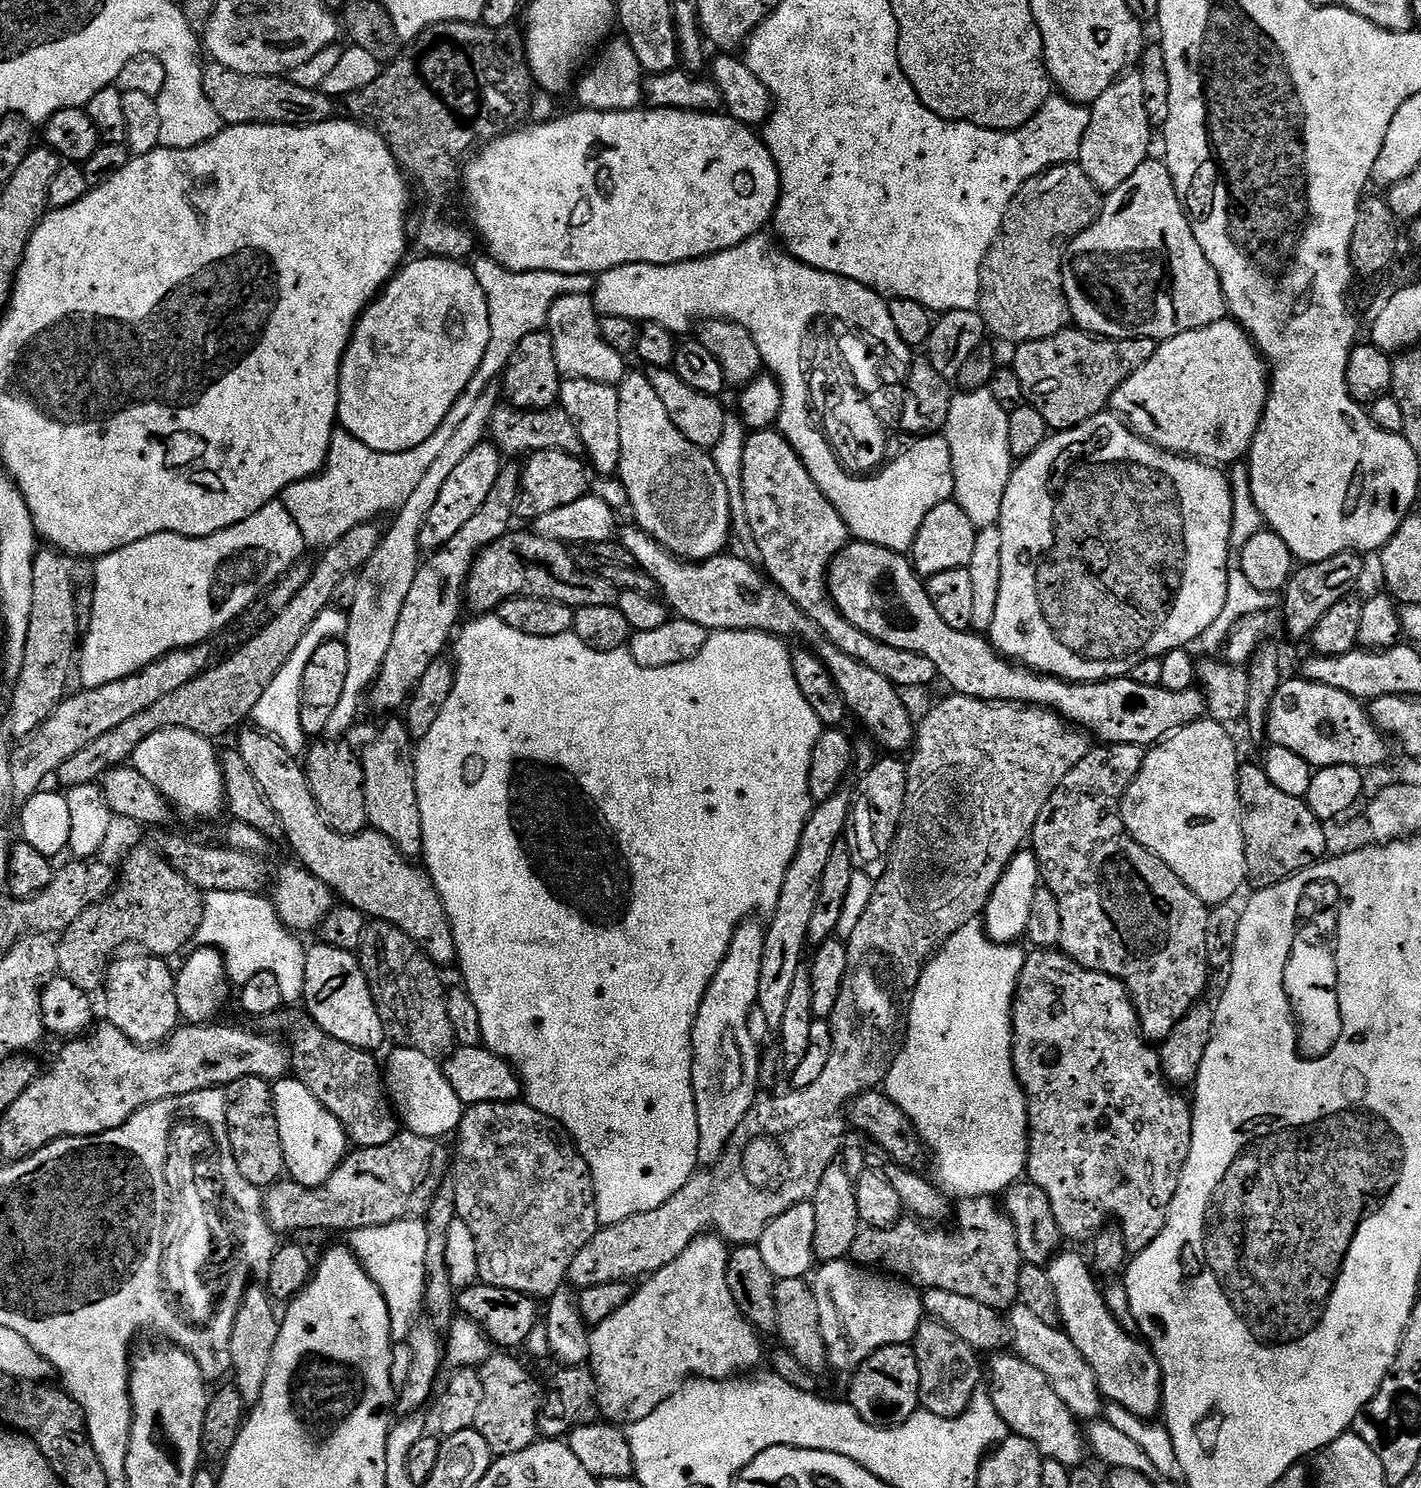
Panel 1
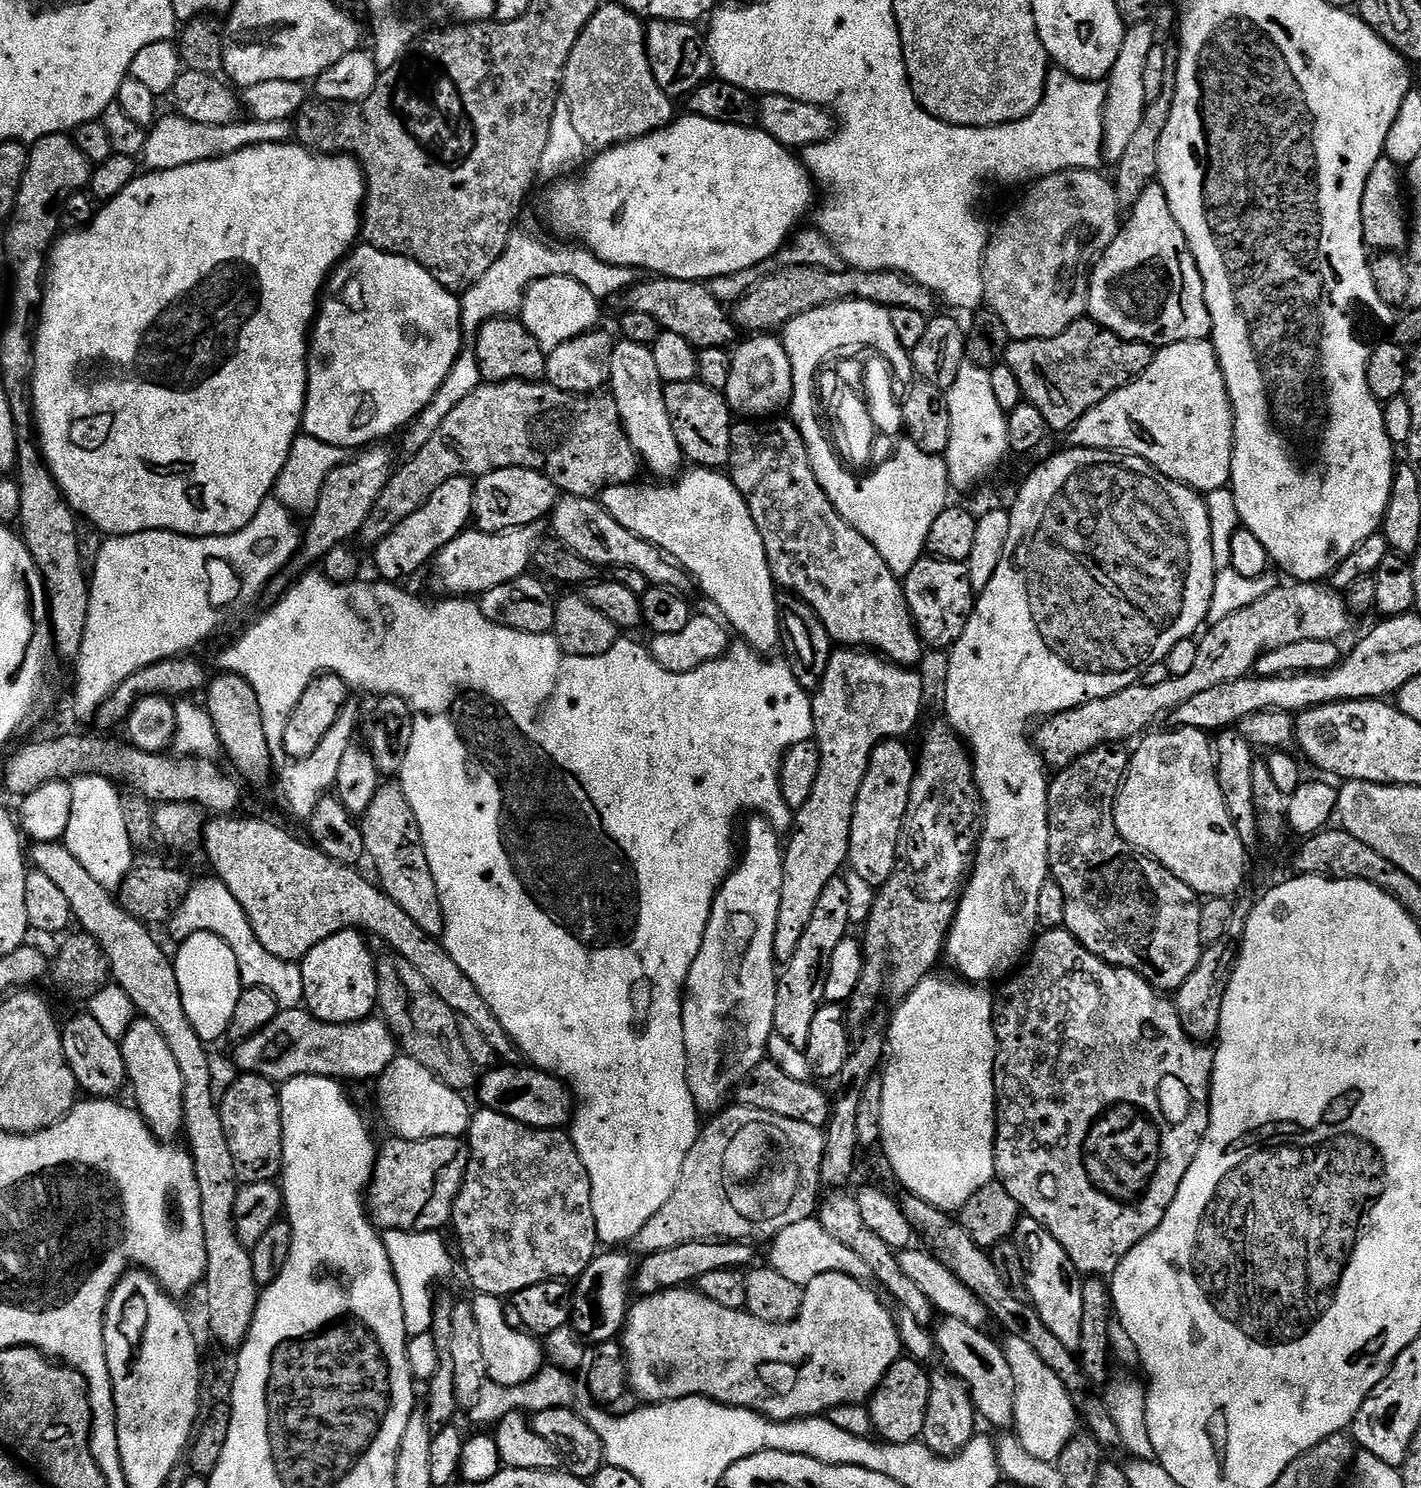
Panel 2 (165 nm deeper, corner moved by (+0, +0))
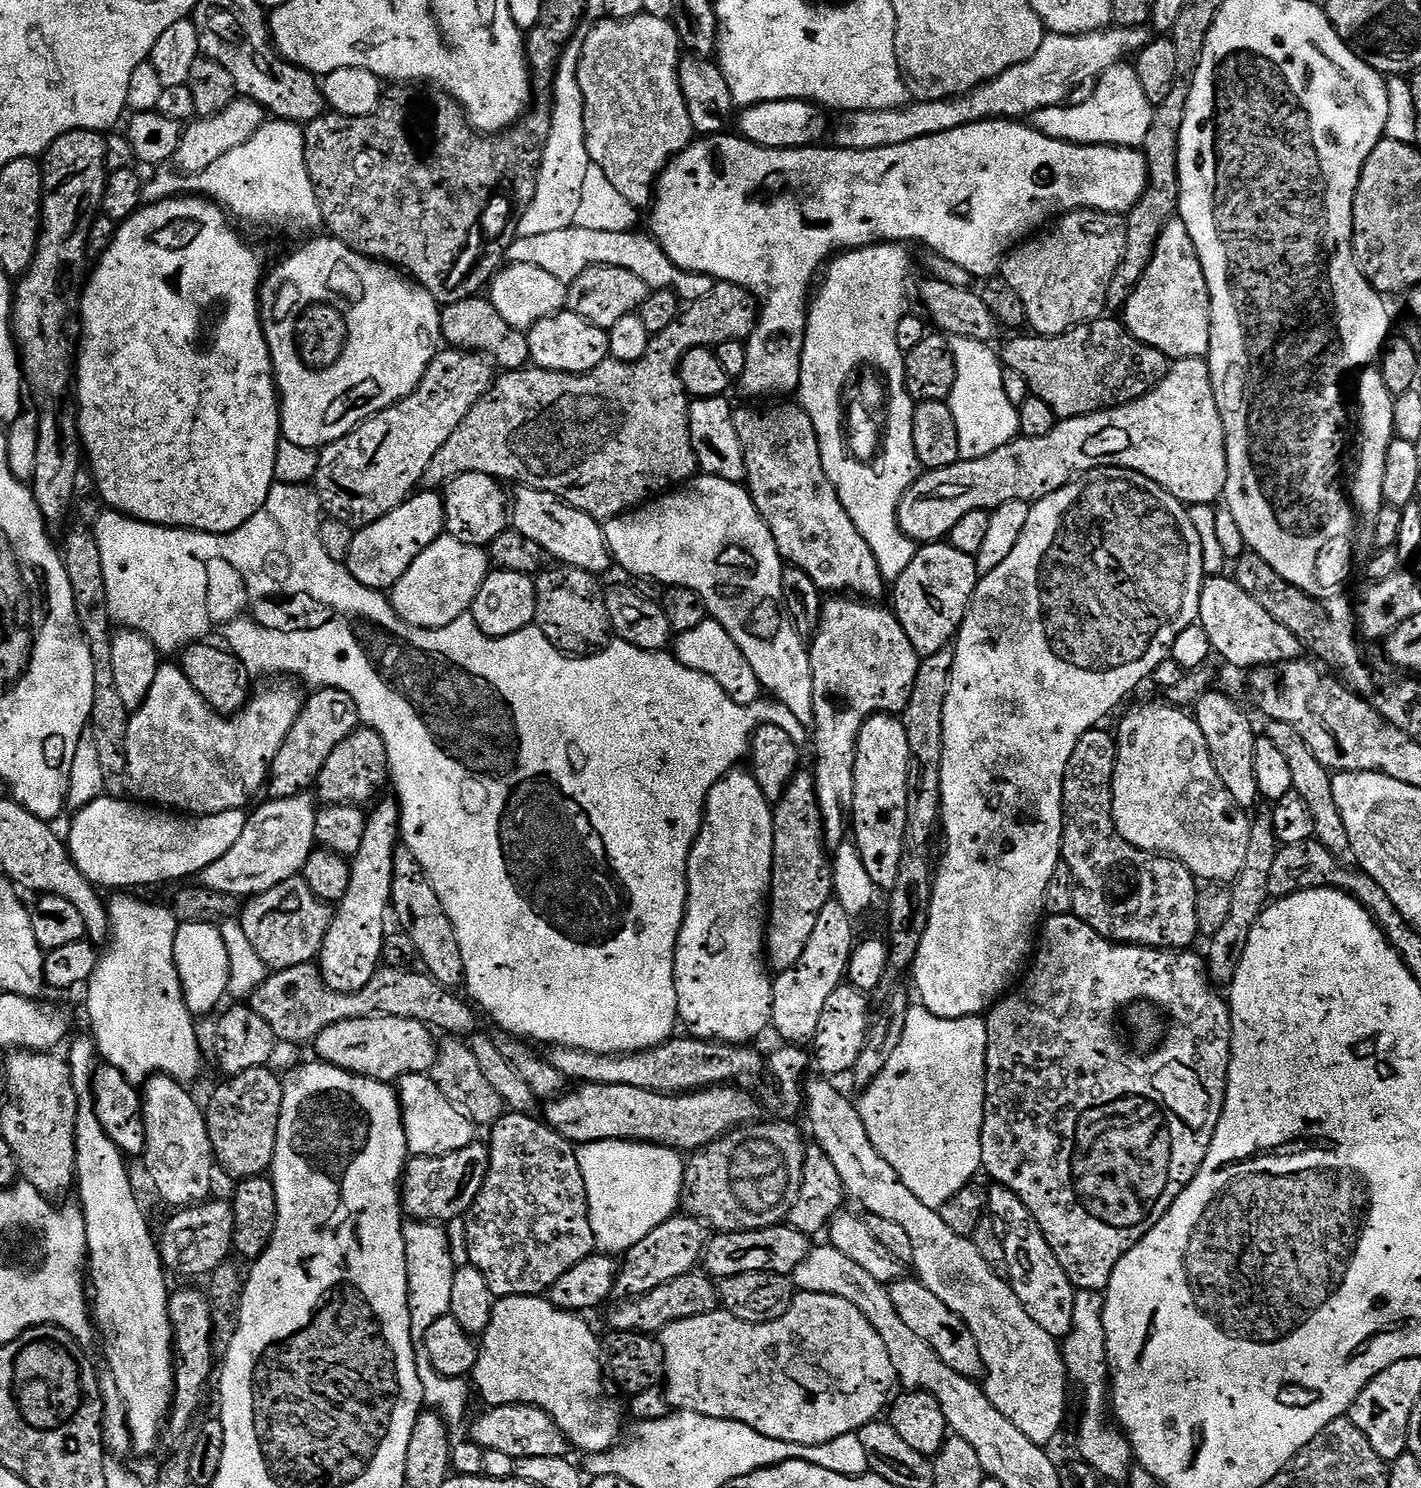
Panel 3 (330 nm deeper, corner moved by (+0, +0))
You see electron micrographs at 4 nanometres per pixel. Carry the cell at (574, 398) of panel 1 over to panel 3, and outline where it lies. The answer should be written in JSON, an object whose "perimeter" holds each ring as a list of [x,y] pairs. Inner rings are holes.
{"perimeter":[[[567,310],[542,318],[532,328],[527,329],[526,335],[530,346],[529,361],[547,372],[586,374],[602,366],[602,362],[610,356],[608,329],[594,326],[586,322],[586,318]]]}

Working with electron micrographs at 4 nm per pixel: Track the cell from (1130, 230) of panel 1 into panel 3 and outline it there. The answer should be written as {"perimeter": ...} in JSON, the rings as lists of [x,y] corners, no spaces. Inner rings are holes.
{"perimeter":[[[1172,218],[1160,229],[1156,237],[1156,245],[1148,265],[1140,275],[1135,287],[1128,293],[1122,304],[1124,316],[1122,323],[1128,333],[1138,342],[1161,352],[1173,361],[1200,358],[1208,351],[1208,287],[1202,274],[1202,266],[1196,257],[1194,242],[1190,242],[1190,234],[1179,218]]]}

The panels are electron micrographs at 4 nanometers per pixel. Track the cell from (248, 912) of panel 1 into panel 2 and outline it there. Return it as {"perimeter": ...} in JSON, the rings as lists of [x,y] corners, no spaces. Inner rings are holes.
{"perimeter":[[[219,878],[211,879],[200,881],[197,879],[186,902],[177,910],[174,925],[176,924],[179,939],[186,940],[200,931],[217,935],[228,943],[230,950],[234,952],[244,988],[261,988],[274,994],[281,1009],[301,1007],[304,1004],[304,983],[300,964],[270,954],[270,950],[266,950],[266,946],[258,942],[242,906],[238,906],[238,898],[230,894],[228,887]]]}

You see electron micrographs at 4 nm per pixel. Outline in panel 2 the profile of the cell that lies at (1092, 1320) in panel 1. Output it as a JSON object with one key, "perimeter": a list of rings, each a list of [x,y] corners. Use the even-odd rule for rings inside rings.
{"perimeter":[[[1021,1215],[1014,1233],[1024,1259],[1024,1285],[1028,1287],[1028,1300],[1046,1327],[1062,1342],[1062,1346],[1076,1350],[1080,1346],[1082,1322],[1082,1286],[1084,1280],[1076,1271],[1074,1262],[1062,1250],[1062,1246],[1034,1218]]]}

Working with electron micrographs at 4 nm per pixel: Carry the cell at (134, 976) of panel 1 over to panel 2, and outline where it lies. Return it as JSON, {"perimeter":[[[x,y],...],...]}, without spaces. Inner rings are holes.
{"perimeter":[[[145,1018],[133,1019],[119,1045],[126,1062],[130,1088],[136,1091],[135,1107],[148,1121],[157,1140],[175,1141],[175,1136],[184,1132],[184,1079],[162,1030]]]}

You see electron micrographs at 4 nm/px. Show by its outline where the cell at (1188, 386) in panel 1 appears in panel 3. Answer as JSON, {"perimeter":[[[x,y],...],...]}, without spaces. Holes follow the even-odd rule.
{"perimeter":[[[1200,358],[1175,361],[1175,363],[1169,367],[1168,371],[1164,373],[1164,377],[1162,377],[1146,395],[1139,396],[1137,400],[1121,402],[1117,404],[1115,408],[1106,408],[1103,412],[1091,412],[1089,416],[1075,416],[1069,420],[1060,420],[1054,426],[1054,430],[1050,430],[1050,434],[1046,434],[1042,438],[1017,438],[1011,440],[1006,446],[998,446],[998,450],[994,450],[994,454],[986,454],[986,458],[974,458],[973,460],[959,459],[956,463],[946,466],[945,468],[934,468],[925,471],[905,490],[905,494],[897,506],[896,524],[902,534],[908,536],[909,539],[917,545],[923,546],[933,542],[940,542],[948,536],[954,526],[954,522],[958,522],[958,518],[962,518],[962,514],[970,514],[979,508],[991,510],[1002,506],[1002,502],[1010,502],[1011,500],[1026,500],[1029,502],[1041,500],[1046,494],[1050,494],[1054,490],[1061,488],[1062,485],[1068,483],[1073,474],[1089,472],[1091,468],[1125,468],[1126,470],[1134,470],[1138,474],[1142,474],[1146,478],[1158,482],[1158,486],[1162,486],[1162,490],[1166,490],[1173,498],[1179,500],[1181,505],[1215,505],[1217,501],[1221,499],[1224,490],[1224,482],[1226,480],[1226,452],[1224,450],[1224,427],[1222,426],[1220,415],[1214,402],[1212,383],[1208,378],[1207,363]]]}

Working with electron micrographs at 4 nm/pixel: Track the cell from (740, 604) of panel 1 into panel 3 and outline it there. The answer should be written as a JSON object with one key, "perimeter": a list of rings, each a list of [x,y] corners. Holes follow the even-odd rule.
{"perimeter":[[[523,486],[515,489],[510,500],[510,524],[518,534],[538,542],[553,561],[570,568],[581,568],[593,574],[601,574],[613,567],[612,553],[604,543],[604,525],[590,514],[564,503],[554,494]]]}

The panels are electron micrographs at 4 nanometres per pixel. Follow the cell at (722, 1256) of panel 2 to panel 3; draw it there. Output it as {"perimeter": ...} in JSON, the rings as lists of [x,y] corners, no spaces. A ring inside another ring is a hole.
{"perimeter":[[[787,1223],[775,1224],[772,1228],[759,1228],[749,1232],[722,1232],[708,1241],[702,1257],[702,1268],[717,1281],[734,1278],[738,1274],[773,1272],[779,1276],[791,1277],[802,1262],[812,1253],[813,1241],[806,1234]]]}

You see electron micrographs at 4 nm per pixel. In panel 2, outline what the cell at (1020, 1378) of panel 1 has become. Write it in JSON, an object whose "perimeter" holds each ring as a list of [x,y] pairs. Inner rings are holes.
{"perimeter":[[[947,1317],[935,1325],[934,1344],[939,1355],[941,1352],[948,1359],[949,1365],[947,1367],[968,1388],[979,1419],[981,1421],[989,1420],[992,1425],[1004,1428],[1000,1430],[1006,1430],[1015,1421],[1013,1402],[1016,1394],[1016,1383],[1003,1347],[998,1342],[996,1344],[992,1341],[986,1333],[984,1328],[975,1328],[958,1318]]]}

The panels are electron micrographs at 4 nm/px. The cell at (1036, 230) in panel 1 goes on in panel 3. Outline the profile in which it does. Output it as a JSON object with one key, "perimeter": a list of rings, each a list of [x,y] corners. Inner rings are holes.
{"perimeter":[[[1077,208],[1021,239],[1005,255],[998,272],[1018,298],[1020,312],[1032,327],[1029,329],[1038,336],[1061,336],[1078,324],[1105,315],[1110,282],[1123,256],[1121,217],[1095,208]]]}

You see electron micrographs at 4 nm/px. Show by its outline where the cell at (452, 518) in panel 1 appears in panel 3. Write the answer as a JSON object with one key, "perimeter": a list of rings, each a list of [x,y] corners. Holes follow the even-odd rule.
{"perimeter":[[[436,490],[417,491],[390,510],[390,514],[378,518],[378,522],[355,529],[354,542],[350,542],[350,554],[346,561],[350,574],[354,574],[362,586],[387,593],[398,578],[410,570],[410,562],[414,562],[426,546],[433,544],[445,532],[443,495]]]}

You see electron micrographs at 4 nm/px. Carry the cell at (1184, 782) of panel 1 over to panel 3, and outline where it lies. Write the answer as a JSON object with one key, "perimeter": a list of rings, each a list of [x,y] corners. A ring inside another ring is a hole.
{"perimeter":[[[1167,703],[1148,704],[1145,708],[1136,708],[1120,724],[1120,729],[1115,729],[1114,739],[1116,741],[1116,765],[1112,775],[1112,820],[1116,824],[1118,834],[1128,844],[1135,848],[1141,848],[1144,852],[1154,852],[1161,856],[1171,856],[1172,859],[1182,862],[1182,866],[1189,868],[1200,882],[1215,882],[1227,885],[1235,880],[1237,874],[1242,870],[1242,861],[1246,858],[1246,842],[1250,842],[1250,830],[1252,829],[1249,817],[1245,809],[1238,807],[1230,798],[1230,794],[1224,788],[1224,783],[1218,778],[1214,770],[1214,762],[1206,750],[1206,740],[1202,738],[1202,730],[1198,730],[1195,719],[1188,716],[1187,711]]]}

